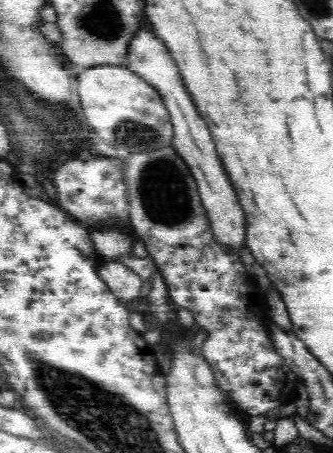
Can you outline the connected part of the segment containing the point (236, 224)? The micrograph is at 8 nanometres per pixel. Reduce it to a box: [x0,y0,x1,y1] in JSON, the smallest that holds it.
[125,22,245,256]

